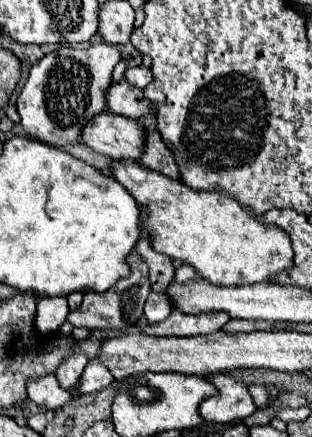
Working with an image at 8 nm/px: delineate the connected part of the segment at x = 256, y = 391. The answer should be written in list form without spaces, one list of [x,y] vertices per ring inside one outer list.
[[[248,386],[248,390],[250,390],[250,396],[252,396],[252,400],[254,400],[254,404],[258,408],[266,408],[268,406],[270,394],[268,394],[268,390],[264,386]]]

